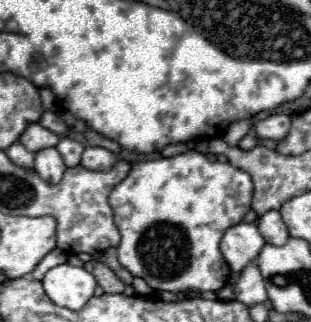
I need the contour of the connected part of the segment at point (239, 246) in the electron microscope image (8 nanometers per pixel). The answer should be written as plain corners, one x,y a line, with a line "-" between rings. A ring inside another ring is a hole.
239,223
229,227
221,239
221,253
231,271
243,271
261,251
265,239
255,223

